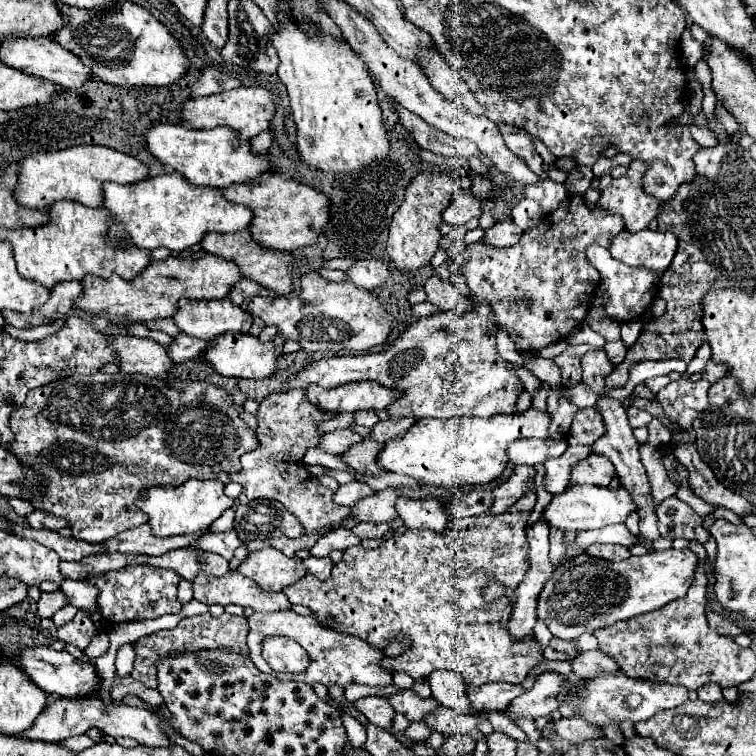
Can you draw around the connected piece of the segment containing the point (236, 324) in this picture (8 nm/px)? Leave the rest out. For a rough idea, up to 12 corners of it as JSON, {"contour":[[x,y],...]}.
{"contour":[[182,298],[174,320],[184,334],[216,340],[248,332],[252,316],[230,298]]}

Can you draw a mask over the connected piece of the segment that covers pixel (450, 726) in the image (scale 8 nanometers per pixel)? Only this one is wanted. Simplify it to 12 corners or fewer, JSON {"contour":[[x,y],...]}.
{"contour":[[438,706],[424,718],[440,734],[470,734],[486,718]]}

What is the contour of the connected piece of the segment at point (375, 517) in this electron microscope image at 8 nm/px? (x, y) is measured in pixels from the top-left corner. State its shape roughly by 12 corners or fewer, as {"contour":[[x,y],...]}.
{"contour":[[386,488],[360,500],[352,514],[358,522],[398,518],[398,490]]}

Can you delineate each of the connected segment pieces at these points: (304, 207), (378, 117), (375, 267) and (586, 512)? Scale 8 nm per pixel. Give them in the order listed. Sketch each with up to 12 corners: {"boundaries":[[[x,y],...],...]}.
{"boundaries":[[[260,176],[224,188],[274,250],[312,246],[330,222],[322,192]],[[278,14],[270,40],[302,160],[356,172],[390,150],[352,46]],[[360,260],[348,270],[350,282],[372,290],[388,280],[380,260]],[[572,486],[542,516],[580,532],[624,524],[636,512],[626,488]]]}

